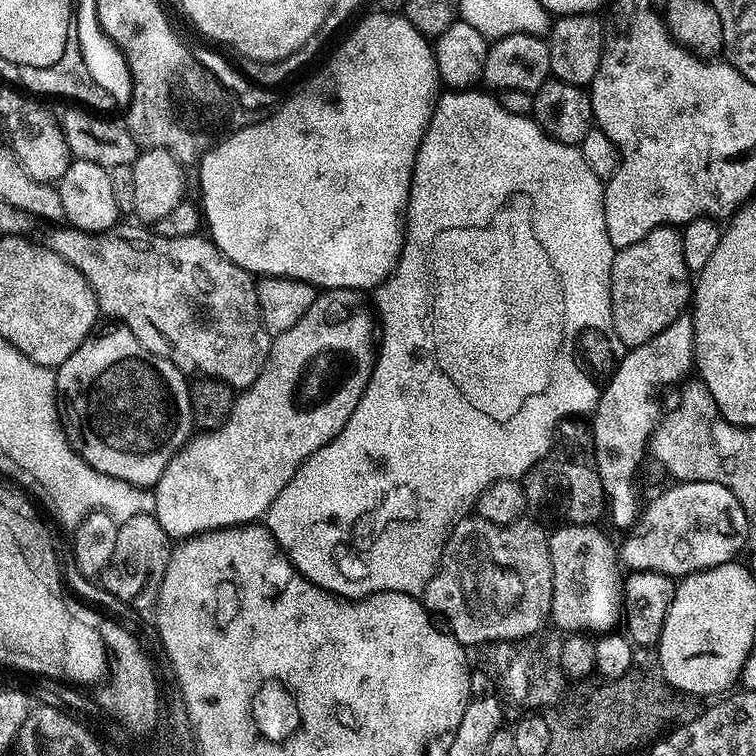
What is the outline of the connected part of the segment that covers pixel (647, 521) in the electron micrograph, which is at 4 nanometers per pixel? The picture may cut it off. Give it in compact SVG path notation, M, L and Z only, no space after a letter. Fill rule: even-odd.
M676 482L673 488L665 490L661 496L647 503L644 515L624 548L622 546L622 564L625 569L637 571L664 571L673 578L683 578L692 572L700 572L703 568L713 568L719 564L730 564L744 548L748 540L750 525L744 508L734 498L726 486L718 486L718 482Z

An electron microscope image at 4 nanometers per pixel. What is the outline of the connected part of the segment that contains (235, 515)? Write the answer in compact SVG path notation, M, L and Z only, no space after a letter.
M330 288L321 291L316 297L314 306L310 306L310 310L306 310L306 314L302 314L302 318L298 318L298 322L294 322L294 326L290 326L290 330L275 333L266 366L251 387L243 389L237 395L228 421L213 432L201 431L199 434L193 435L192 439L181 449L179 455L170 462L170 466L164 471L159 483L154 486L156 497L154 515L162 526L162 530L166 530L166 534L173 541L183 542L191 537L200 536L203 532L217 532L219 528L239 528L242 524L259 521L267 513L274 498L278 498L278 494L282 494L282 486L286 486L286 482L290 482L290 478L294 478L298 466L302 466L302 462L306 462L306 458L310 458L310 454L314 454L314 450L326 446L326 442L330 442L340 433L342 426L346 426L350 414L354 414L354 406L358 406L358 398L362 398L362 394L366 390L366 382L372 376L372 367L376 365L378 351L377 345L374 343L374 312L369 301L368 304L364 301L364 296L363 291L355 288Z

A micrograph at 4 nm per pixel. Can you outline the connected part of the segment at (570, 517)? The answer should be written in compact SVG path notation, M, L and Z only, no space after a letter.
M545 458L540 463L534 465L528 471L528 475L523 477L522 483L526 490L529 509L537 508L540 512L545 512L548 516L553 516L556 522L567 522L569 524L591 524L595 525L596 520L605 519L606 516L606 497L602 478L596 472L595 467L589 466L584 462L577 462L572 458L563 458L564 460L552 460Z

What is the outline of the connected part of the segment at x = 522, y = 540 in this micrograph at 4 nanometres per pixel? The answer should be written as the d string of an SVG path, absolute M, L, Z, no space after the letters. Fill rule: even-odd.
M475 514L465 516L454 526L436 577L422 593L424 607L441 621L444 619L447 631L465 646L487 646L498 640L520 640L523 636L534 635L549 623L552 614L552 563L548 537L546 528L544 532L543 526L535 524L531 518L515 520L513 524L495 524Z

